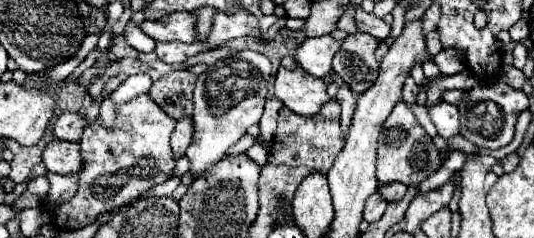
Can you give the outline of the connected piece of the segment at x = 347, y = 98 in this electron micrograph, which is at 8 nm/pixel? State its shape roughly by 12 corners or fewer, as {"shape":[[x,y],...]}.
{"shape":[[342,86],[336,100],[342,106],[340,130],[348,138],[356,94]]}

